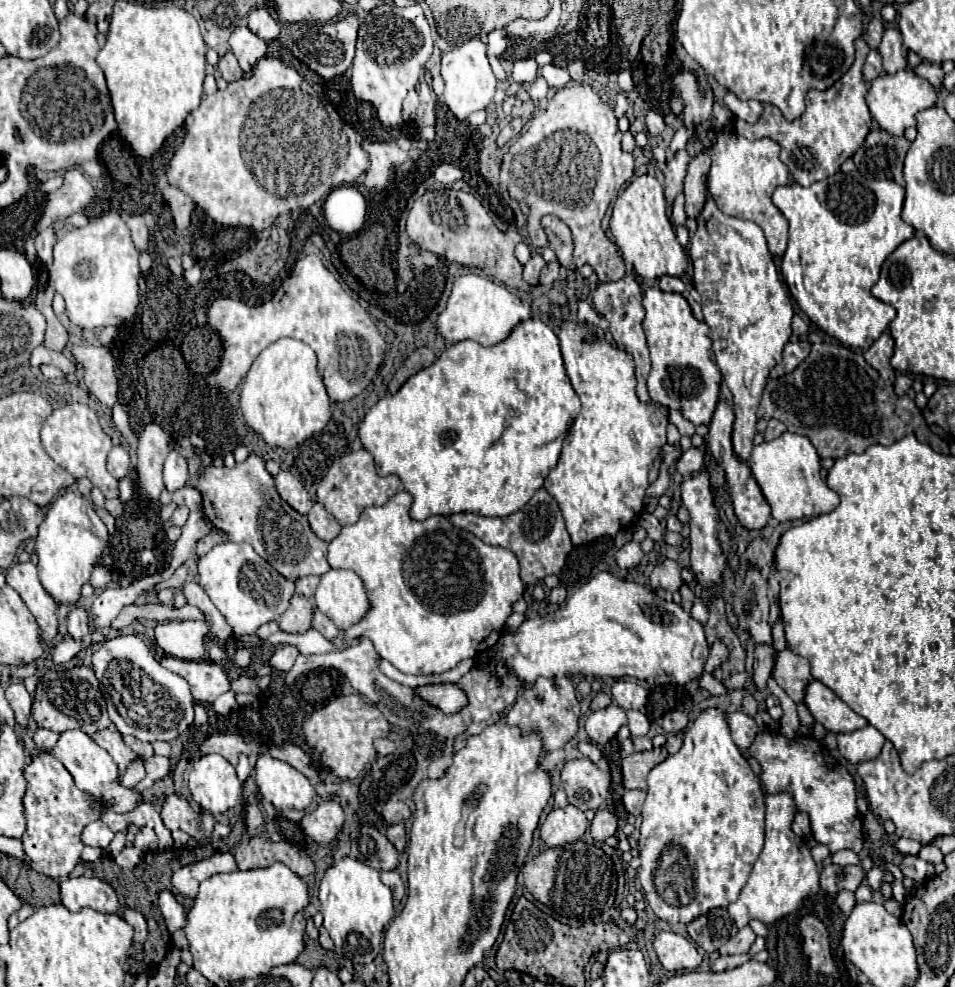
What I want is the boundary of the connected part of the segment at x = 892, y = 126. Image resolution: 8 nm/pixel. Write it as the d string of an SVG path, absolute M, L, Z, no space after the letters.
M904 70L898 74L882 74L870 84L870 92L866 96L870 114L876 118L880 128L884 128L892 136L902 136L908 126L916 124L916 112L930 108L936 104L936 90L932 84L920 76L916 76L912 70Z

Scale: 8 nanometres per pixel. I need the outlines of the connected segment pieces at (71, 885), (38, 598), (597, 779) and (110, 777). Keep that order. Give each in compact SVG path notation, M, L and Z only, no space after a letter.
M66 878L60 882L62 904L70 912L80 912L82 908L92 908L104 914L118 914L120 902L110 884L100 878Z
M18 562L6 570L6 582L20 594L28 610L34 614L44 642L50 642L58 632L58 604L48 596L38 580L36 564Z
M590 758L570 760L562 768L562 786L572 806L580 810L596 810L608 796L610 776Z
M66 730L60 734L60 740L56 742L56 746L52 748L52 754L66 766L66 770L72 774L72 778L76 780L76 786L80 790L92 792L94 796L102 796L104 806L108 810L114 812L128 812L132 808L136 808L138 804L146 802L146 798L138 792L134 792L132 788L124 788L118 782L118 768L114 764L114 760L110 758L110 754L100 748L88 734L84 734L82 730Z

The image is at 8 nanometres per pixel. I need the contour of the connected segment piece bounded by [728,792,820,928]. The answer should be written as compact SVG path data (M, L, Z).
M788 792L766 794L766 842L760 858L756 860L752 874L742 888L736 902L728 906L728 914L734 918L738 928L744 928L752 918L762 924L772 924L778 918L794 912L800 902L810 894L820 892L818 868L810 856L810 848L804 839L792 832L792 820L796 814L796 804L792 804L792 796Z

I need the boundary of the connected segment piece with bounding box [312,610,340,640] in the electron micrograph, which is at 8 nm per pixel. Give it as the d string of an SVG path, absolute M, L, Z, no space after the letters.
M314 612L314 620L312 620L312 628L316 628L324 638L328 638L328 640L334 640L334 638L338 638L340 634L338 634L338 630L336 630L336 626L334 626L334 622L328 618L328 616L324 616L322 612Z

